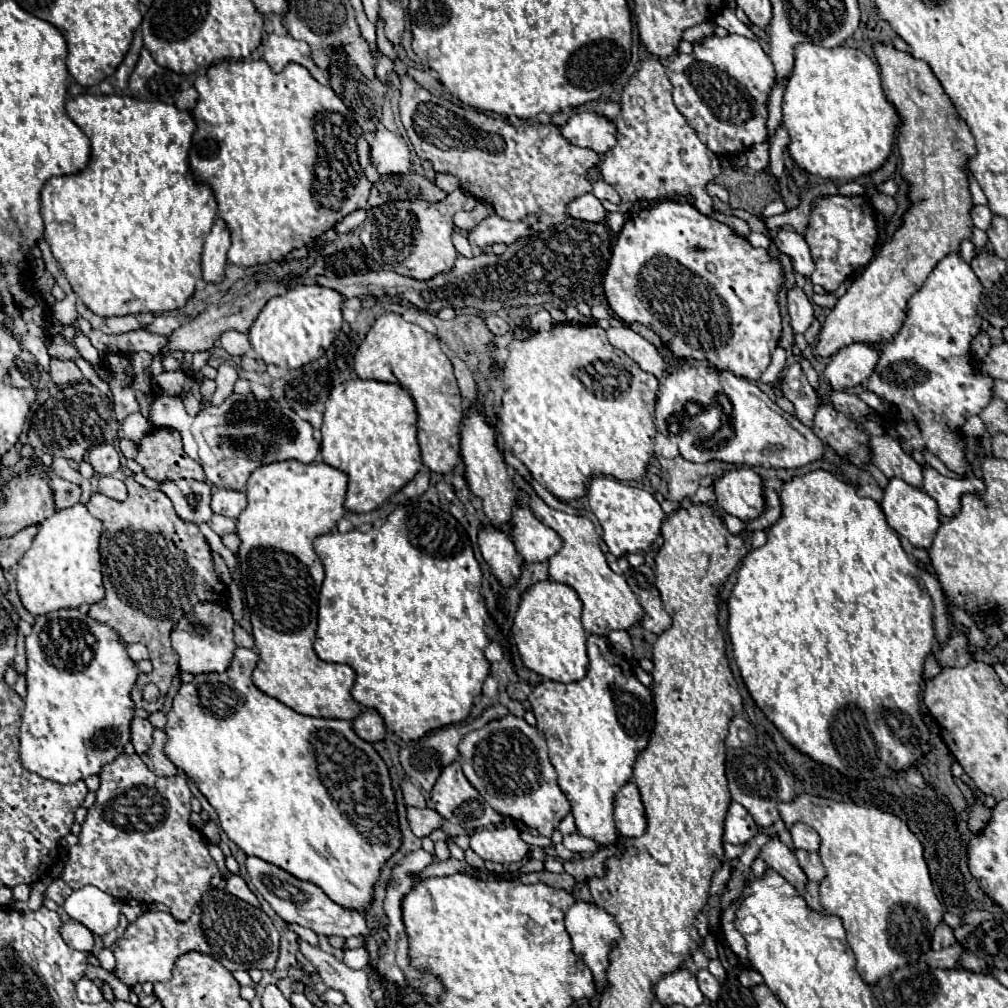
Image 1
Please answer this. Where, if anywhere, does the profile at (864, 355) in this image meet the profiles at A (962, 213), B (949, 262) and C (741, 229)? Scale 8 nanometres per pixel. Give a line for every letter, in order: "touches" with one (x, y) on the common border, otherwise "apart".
A: touches (856, 342)
B: touches (876, 364)
C: apart

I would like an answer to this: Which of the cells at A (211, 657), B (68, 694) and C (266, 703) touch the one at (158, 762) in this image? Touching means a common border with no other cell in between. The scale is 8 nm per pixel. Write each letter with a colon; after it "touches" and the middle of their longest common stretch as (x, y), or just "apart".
A: apart
B: apart
C: touches (164, 751)

